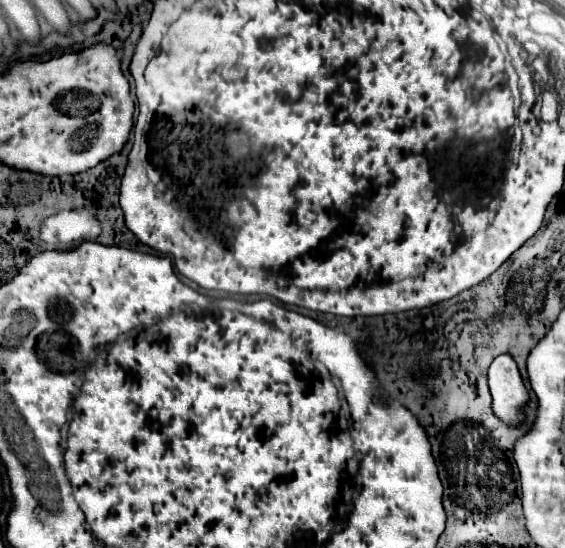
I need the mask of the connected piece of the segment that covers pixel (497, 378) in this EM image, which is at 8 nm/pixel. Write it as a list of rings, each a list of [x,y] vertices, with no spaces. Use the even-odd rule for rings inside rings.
[[[498,355],[488,371],[488,383],[492,393],[492,407],[496,417],[508,425],[524,421],[522,407],[528,401],[528,391],[522,383],[518,367],[510,355]]]

